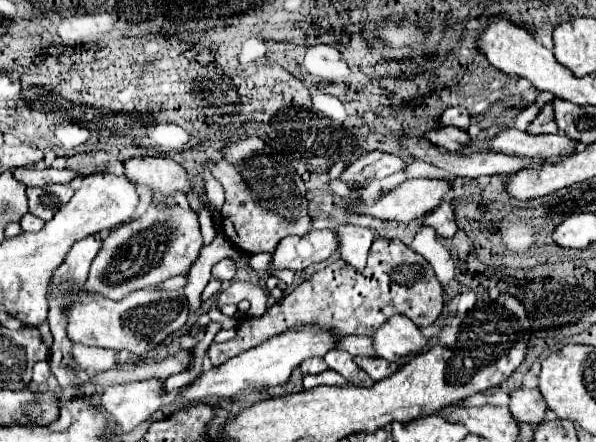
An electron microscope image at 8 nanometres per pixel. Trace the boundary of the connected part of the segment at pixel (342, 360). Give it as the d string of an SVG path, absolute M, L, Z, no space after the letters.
M332 349L324 355L324 361L330 369L334 369L336 373L340 373L350 385L360 385L360 387L372 387L374 381L354 363L354 359L338 349Z

